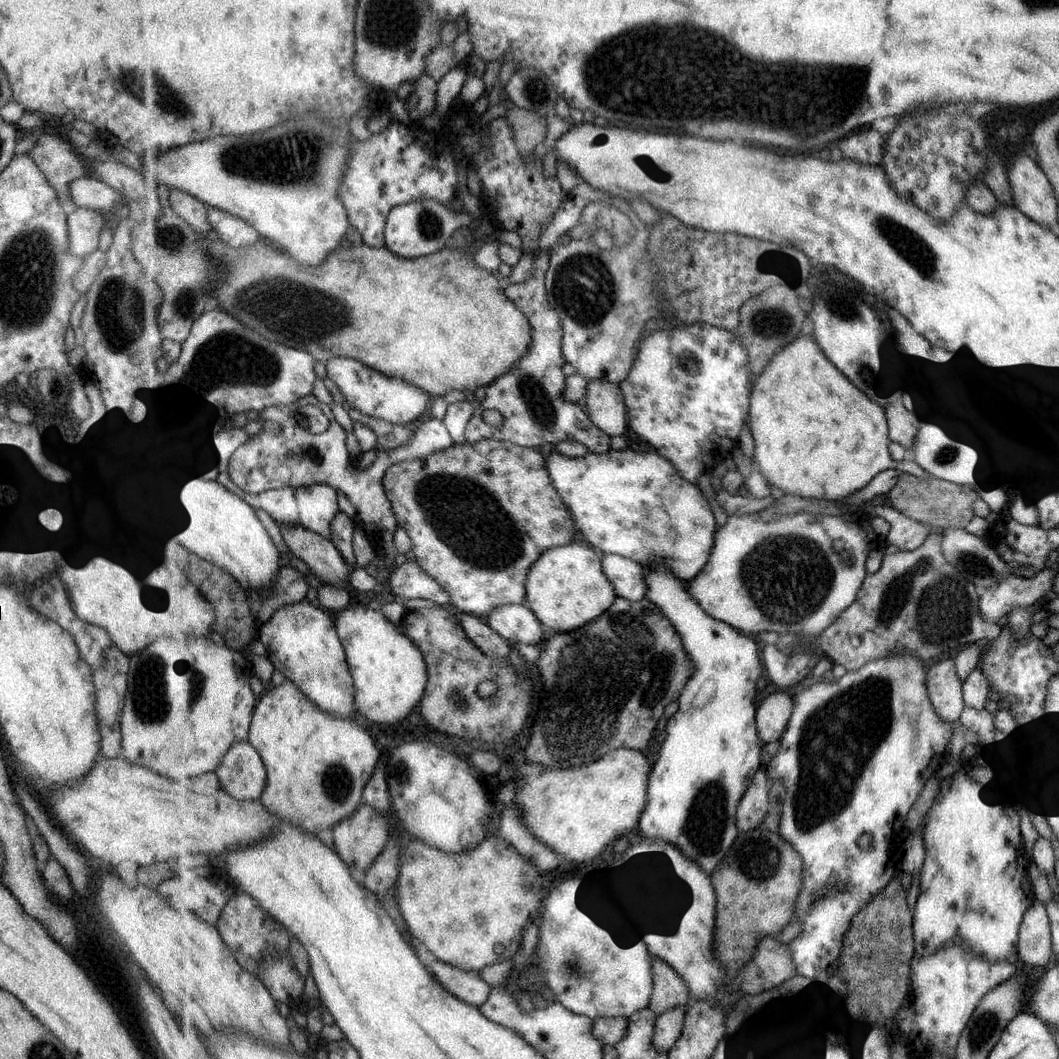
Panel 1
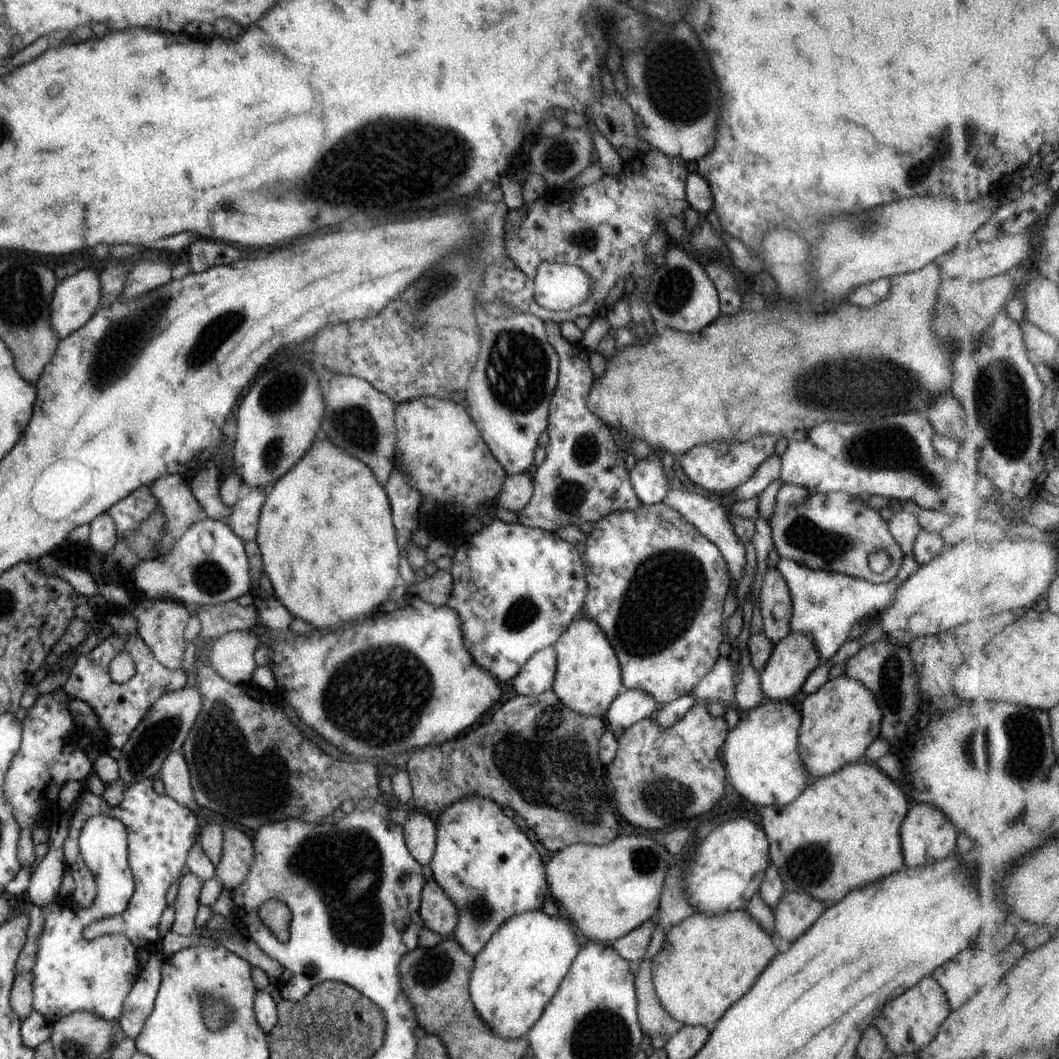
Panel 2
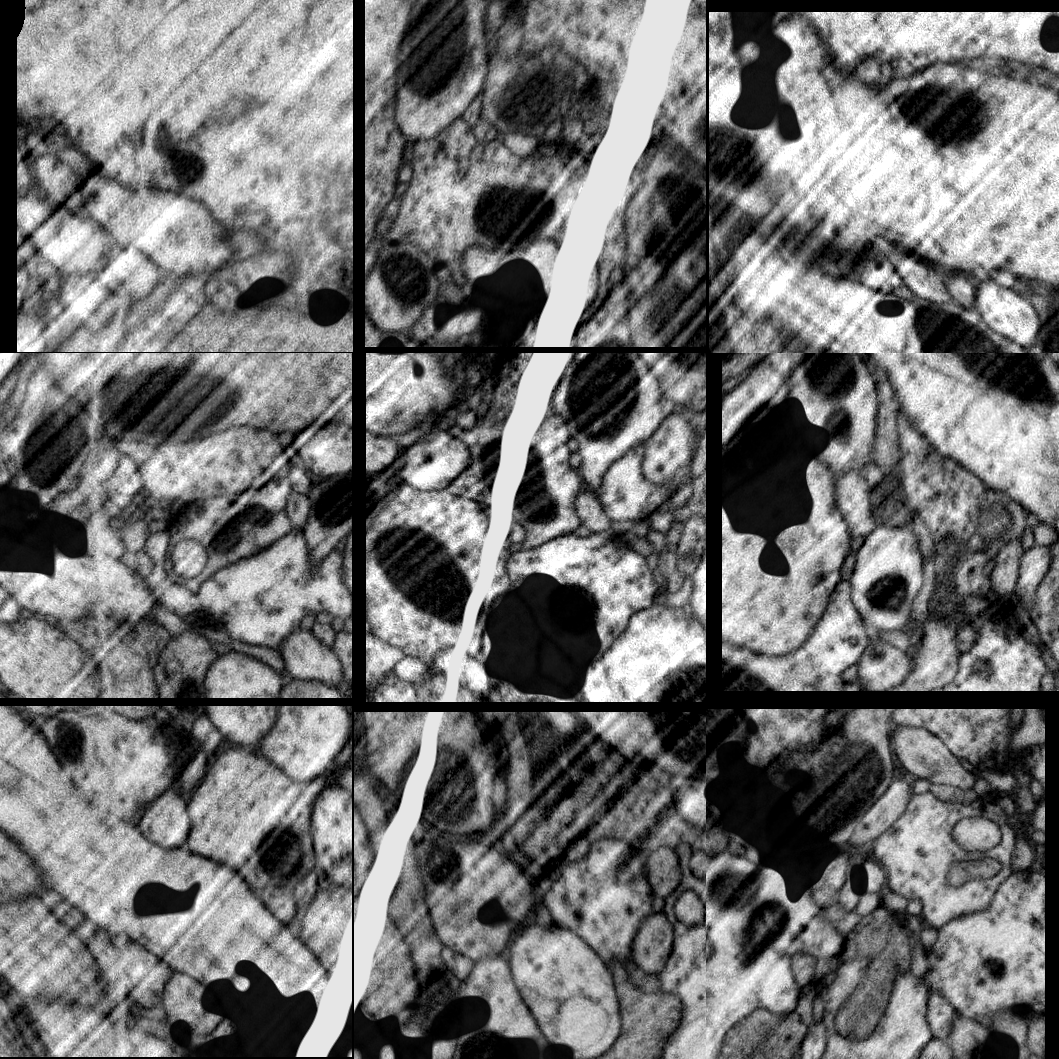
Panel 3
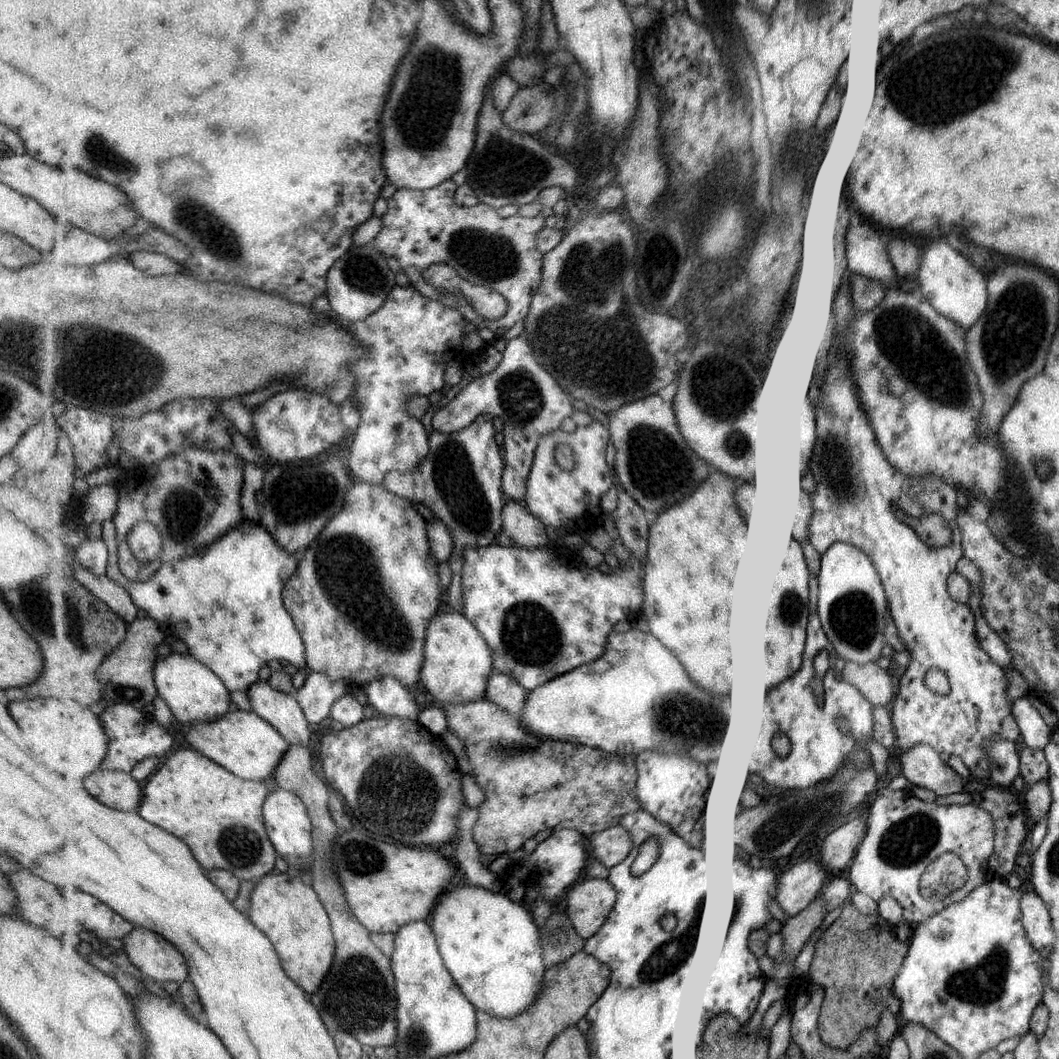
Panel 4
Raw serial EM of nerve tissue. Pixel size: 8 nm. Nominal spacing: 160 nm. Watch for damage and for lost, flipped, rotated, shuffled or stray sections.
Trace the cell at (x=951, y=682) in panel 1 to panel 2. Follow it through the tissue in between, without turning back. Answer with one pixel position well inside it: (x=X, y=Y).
(x=235, y=854)

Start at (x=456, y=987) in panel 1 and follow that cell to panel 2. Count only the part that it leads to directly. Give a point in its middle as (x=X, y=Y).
(x=682, y=1047)

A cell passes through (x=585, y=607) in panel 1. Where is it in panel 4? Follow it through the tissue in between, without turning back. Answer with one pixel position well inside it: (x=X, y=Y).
(x=459, y=658)

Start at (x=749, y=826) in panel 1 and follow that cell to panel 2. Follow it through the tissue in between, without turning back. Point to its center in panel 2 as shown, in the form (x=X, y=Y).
(x=436, y=913)

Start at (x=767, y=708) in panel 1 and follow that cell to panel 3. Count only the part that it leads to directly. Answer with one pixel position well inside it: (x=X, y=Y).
(x=664, y=867)

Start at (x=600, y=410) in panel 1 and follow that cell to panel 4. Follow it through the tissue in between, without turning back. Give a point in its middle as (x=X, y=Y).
(x=520, y=524)

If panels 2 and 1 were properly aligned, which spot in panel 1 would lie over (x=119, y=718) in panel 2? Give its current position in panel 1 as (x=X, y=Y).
(x=1037, y=565)

